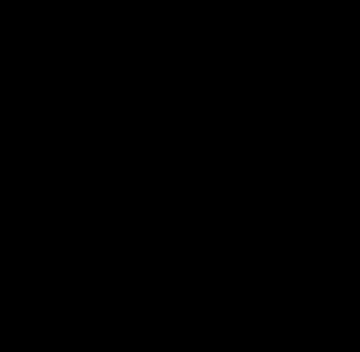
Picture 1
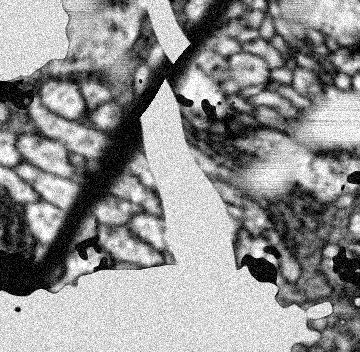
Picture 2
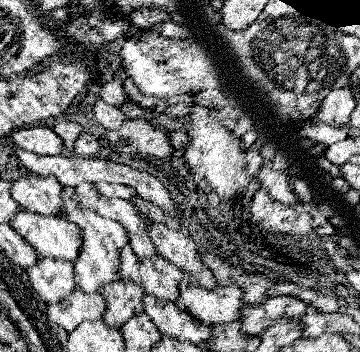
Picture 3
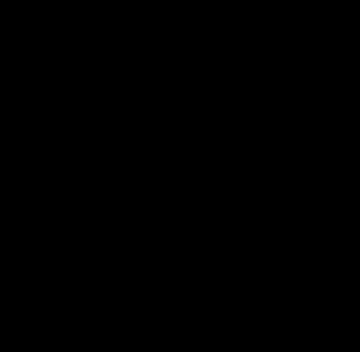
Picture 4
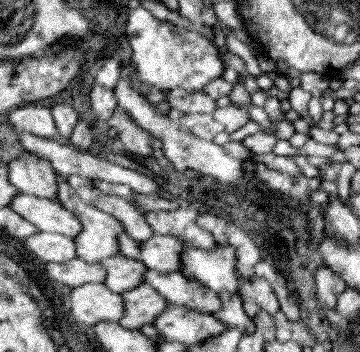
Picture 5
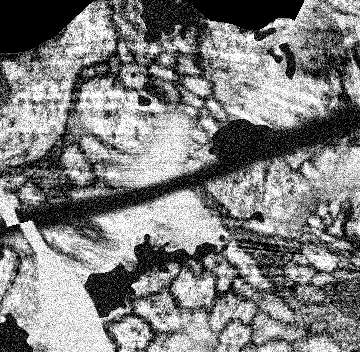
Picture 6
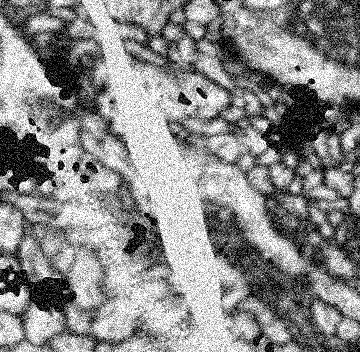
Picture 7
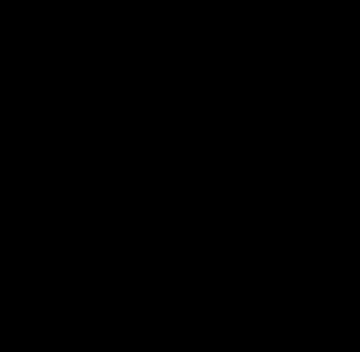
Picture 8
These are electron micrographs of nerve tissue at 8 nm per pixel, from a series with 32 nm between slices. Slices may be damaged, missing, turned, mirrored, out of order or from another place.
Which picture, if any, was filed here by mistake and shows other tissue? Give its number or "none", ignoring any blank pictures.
none

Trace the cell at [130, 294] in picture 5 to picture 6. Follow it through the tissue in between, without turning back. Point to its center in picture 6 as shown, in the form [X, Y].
[132, 335]

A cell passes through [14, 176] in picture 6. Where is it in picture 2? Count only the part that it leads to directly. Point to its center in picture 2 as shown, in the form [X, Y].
[95, 93]

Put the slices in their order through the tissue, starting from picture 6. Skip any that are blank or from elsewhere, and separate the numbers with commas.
6, 2, 3, 5, 7

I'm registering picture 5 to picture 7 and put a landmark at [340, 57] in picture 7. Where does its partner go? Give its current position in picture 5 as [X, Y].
[332, 33]

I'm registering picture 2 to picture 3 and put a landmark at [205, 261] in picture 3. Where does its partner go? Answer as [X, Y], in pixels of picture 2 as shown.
[151, 189]

